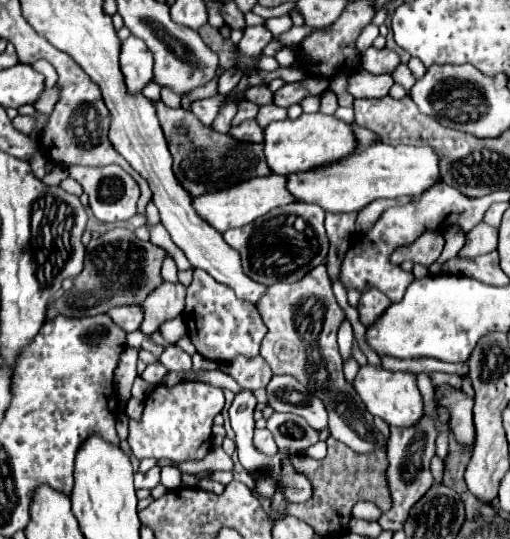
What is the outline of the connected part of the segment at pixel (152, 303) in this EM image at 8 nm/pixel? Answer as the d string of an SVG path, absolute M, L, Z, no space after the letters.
M166 281L162 283L162 289L150 293L150 297L146 297L146 301L142 303L146 311L146 317L140 325L142 333L148 337L154 331L158 331L160 325L166 320L182 315L184 295L186 295L186 289L180 283L166 283Z

